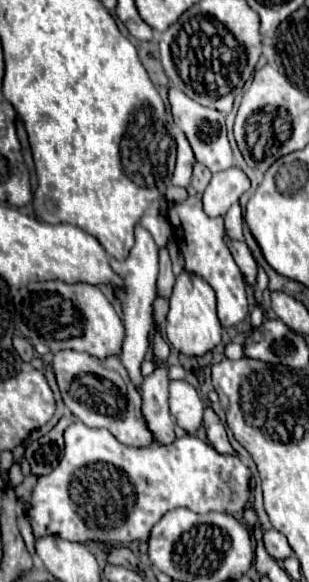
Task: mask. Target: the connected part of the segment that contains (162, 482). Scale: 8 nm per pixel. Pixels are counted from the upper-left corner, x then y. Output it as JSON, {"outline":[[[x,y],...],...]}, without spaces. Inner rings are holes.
{"outline":[[[76,421],[66,429],[64,441],[66,455],[52,473],[38,477],[28,499],[26,515],[30,519],[34,537],[56,533],[66,541],[80,541],[82,545],[102,543],[106,547],[118,547],[148,537],[152,525],[158,523],[160,517],[170,509],[186,507],[196,513],[236,513],[244,509],[250,497],[250,469],[238,457],[218,455],[206,441],[194,435],[184,435],[174,439],[170,445],[160,445],[154,449],[134,449],[118,443],[108,429],[92,429],[82,421]]]}

